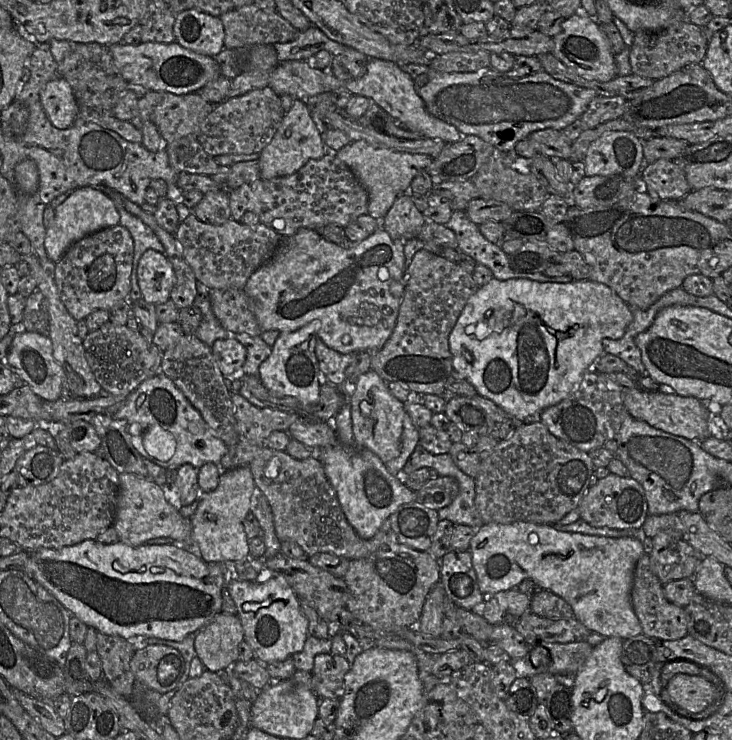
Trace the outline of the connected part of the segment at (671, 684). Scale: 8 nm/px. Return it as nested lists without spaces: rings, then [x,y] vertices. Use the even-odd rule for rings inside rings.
[[[676,674],[668,682],[667,692],[672,700],[672,707],[667,706],[677,715],[688,719],[696,719],[696,714],[701,714],[716,701],[716,686],[701,676]]]

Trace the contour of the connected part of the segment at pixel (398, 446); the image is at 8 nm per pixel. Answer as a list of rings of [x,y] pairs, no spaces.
[[[375,371],[360,375],[350,384],[351,418],[356,449],[367,449],[376,454],[390,473],[401,475],[410,455],[419,444],[419,428],[405,410],[405,404],[390,392],[387,382]]]

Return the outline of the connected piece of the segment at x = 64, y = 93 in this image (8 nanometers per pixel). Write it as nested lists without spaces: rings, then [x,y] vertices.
[[[60,76],[49,81],[41,92],[41,103],[50,122],[59,129],[70,127],[77,119],[79,106],[71,85]]]

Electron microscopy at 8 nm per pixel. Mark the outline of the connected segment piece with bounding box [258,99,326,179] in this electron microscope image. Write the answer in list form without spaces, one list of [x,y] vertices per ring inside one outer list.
[[[295,99],[290,111],[285,113],[280,127],[270,143],[259,153],[261,179],[273,179],[294,174],[308,161],[321,159],[326,147],[317,125],[313,121],[307,101]]]

